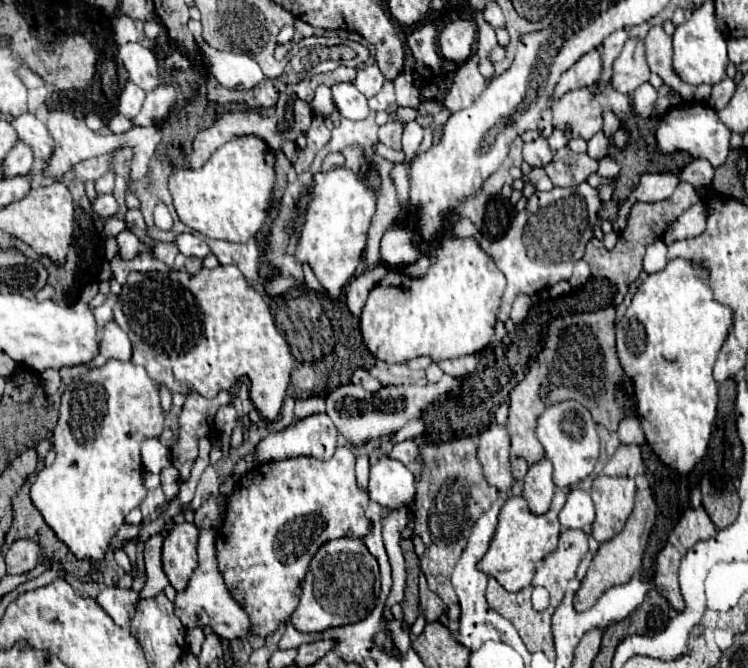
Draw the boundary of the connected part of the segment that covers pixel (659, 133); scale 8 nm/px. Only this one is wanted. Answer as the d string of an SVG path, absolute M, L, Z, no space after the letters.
M687 103L681 109L669 109L665 115L661 115L657 131L655 131L655 149L663 155L675 153L675 151L687 151L693 157L707 159L713 167L719 167L725 163L729 153L729 139L731 131L729 127L717 117L715 109L705 107L701 103Z

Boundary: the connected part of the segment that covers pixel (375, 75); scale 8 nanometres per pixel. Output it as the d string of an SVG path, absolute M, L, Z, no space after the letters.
M365 65L357 71L357 79L355 79L355 87L365 95L365 97L373 97L379 93L379 89L383 87L385 77L381 75L377 65Z

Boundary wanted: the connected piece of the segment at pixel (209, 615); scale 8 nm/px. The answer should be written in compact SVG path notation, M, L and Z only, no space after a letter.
M203 529L201 539L199 539L199 551L197 551L197 569L193 571L193 577L189 579L189 585L185 591L177 593L173 599L173 607L177 617L187 629L193 627L211 627L217 635L223 639L237 639L237 637L247 637L251 629L249 615L233 601L231 593L225 589L223 577L217 569L217 559L215 559L215 531L213 529Z

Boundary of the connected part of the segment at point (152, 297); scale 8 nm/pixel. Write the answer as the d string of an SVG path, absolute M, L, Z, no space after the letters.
M201 267L197 275L189 275L187 271L133 271L119 293L113 313L117 325L129 335L133 347L131 363L145 367L155 383L163 383L171 393L179 391L187 395L195 389L205 397L215 397L221 389L231 389L239 377L247 375L253 385L253 401L257 403L257 411L267 421L275 421L279 417L279 409L287 395L287 379L293 369L293 355L271 319L267 303L253 287L249 287L237 267Z

